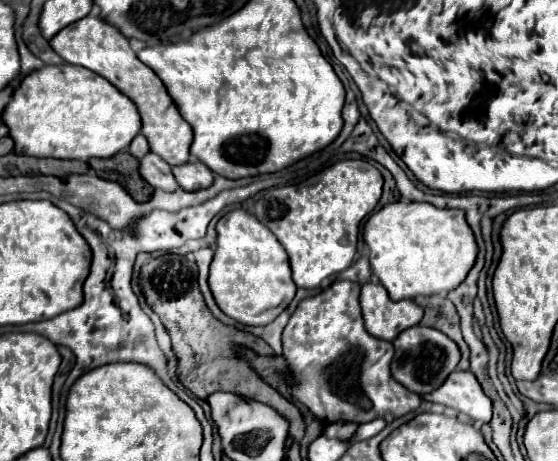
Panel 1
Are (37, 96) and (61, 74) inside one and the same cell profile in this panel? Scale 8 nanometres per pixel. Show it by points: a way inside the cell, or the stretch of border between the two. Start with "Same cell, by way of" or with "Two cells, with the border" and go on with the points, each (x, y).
Same cell, by way of (45, 82)

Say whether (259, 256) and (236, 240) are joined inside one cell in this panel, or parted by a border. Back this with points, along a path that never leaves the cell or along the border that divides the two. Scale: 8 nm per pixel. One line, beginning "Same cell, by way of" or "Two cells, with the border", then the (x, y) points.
Same cell, by way of (254, 243)

